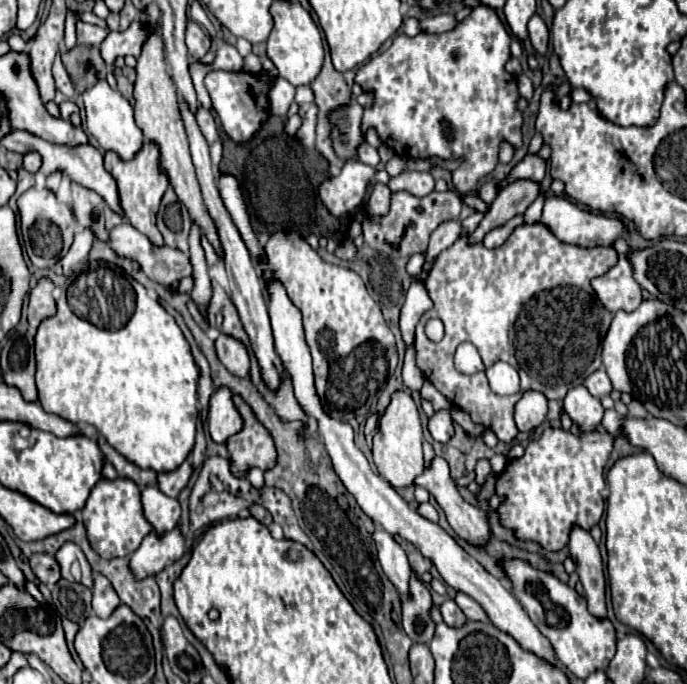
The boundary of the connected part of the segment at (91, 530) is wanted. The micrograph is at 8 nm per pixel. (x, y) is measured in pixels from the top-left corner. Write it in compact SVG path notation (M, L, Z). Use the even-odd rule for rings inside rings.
M116 477L114 481L100 479L82 509L82 521L88 531L90 545L104 559L130 557L140 547L142 539L152 531L142 511L140 489L132 479L126 477Z

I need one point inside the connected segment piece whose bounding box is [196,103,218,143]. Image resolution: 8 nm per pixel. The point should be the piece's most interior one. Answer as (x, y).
(205, 122)

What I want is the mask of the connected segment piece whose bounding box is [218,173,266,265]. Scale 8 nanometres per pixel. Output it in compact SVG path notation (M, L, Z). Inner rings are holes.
M220 173L218 175L218 191L222 197L222 203L230 215L230 219L234 221L246 249L250 251L250 259L254 265L258 263L266 263L266 253L264 247L258 241L258 235L252 229L252 221L250 221L250 209L244 201L244 191L240 187L240 181L236 175L232 173Z

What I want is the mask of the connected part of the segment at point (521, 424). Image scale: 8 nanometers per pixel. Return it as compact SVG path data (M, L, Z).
M526 391L516 403L516 427L522 433L528 433L540 427L548 413L548 399L538 391Z

